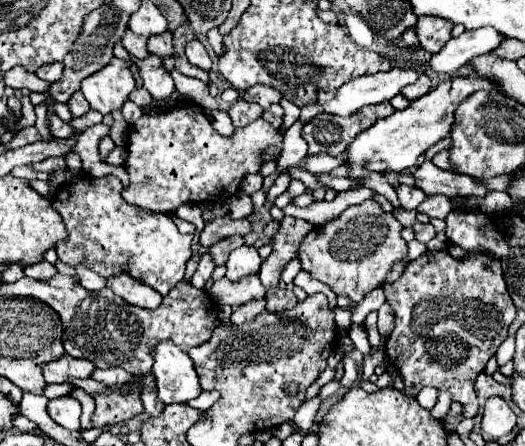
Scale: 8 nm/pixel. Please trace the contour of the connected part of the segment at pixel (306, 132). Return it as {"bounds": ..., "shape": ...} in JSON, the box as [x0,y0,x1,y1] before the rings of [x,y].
{"bounds":[302,102,394,156],"shape":[[[382,102],[366,106],[348,118],[318,114],[302,128],[302,138],[308,142],[308,156],[316,156],[322,152],[330,156],[342,154],[360,132],[370,128],[376,120],[390,116],[392,112],[394,108],[390,106],[390,102]]]}

